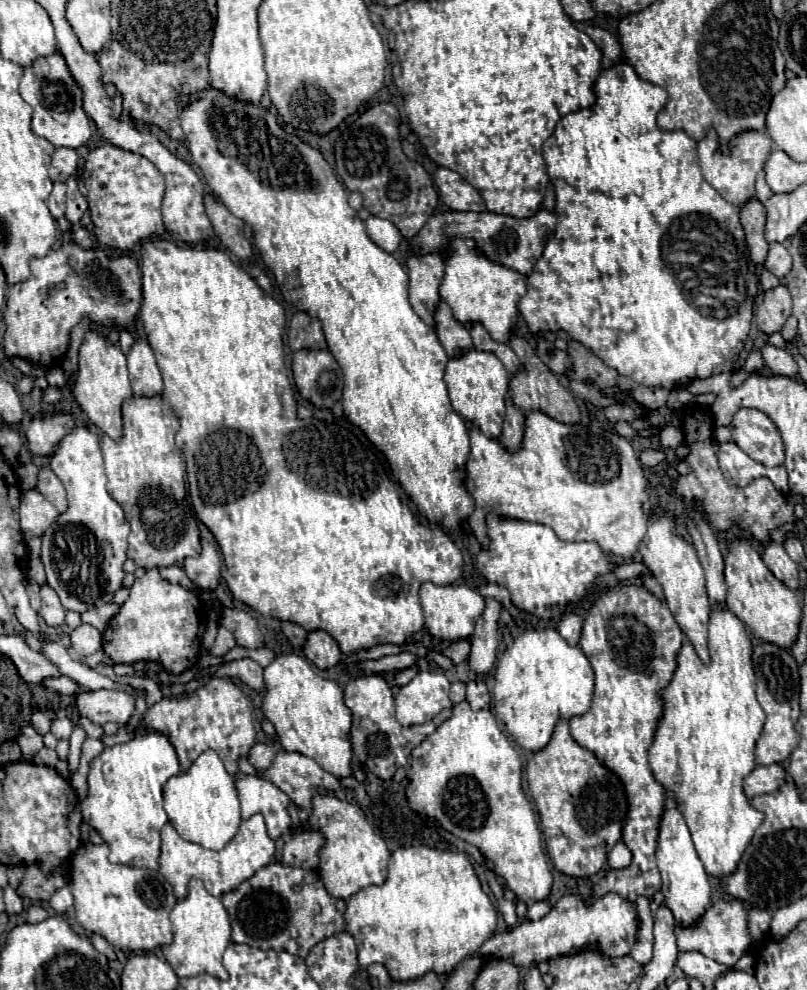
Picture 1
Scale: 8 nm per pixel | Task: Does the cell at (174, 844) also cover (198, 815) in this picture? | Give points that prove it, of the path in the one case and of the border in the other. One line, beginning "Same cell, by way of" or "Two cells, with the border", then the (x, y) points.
Two cells, with the border (168, 823), (171, 823), (179, 833), (179, 836), (187, 840), (187, 842), (194, 842), (209, 850), (221, 850)

